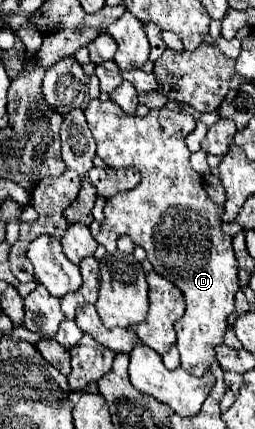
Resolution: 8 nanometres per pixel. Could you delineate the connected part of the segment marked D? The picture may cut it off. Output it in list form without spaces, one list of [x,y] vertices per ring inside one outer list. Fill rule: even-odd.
[[[91,99],[85,107],[85,119],[97,143],[97,155],[109,165],[133,165],[141,173],[141,183],[125,193],[117,193],[105,203],[105,221],[97,235],[97,243],[103,245],[109,253],[117,247],[119,235],[129,235],[135,245],[141,245],[147,251],[147,259],[153,265],[153,271],[173,281],[181,289],[187,301],[187,309],[183,317],[175,323],[177,333],[177,349],[181,353],[181,367],[195,377],[201,377],[209,371],[215,359],[215,345],[221,345],[225,333],[229,329],[227,319],[235,309],[235,293],[239,291],[237,281],[237,261],[231,247],[231,235],[221,231],[221,215],[223,209],[215,207],[209,199],[203,179],[189,165],[189,149],[185,145],[185,137],[195,129],[195,119],[189,113],[171,111],[167,107],[149,111],[145,117],[129,117],[121,113],[121,107],[113,105],[113,101]]]

